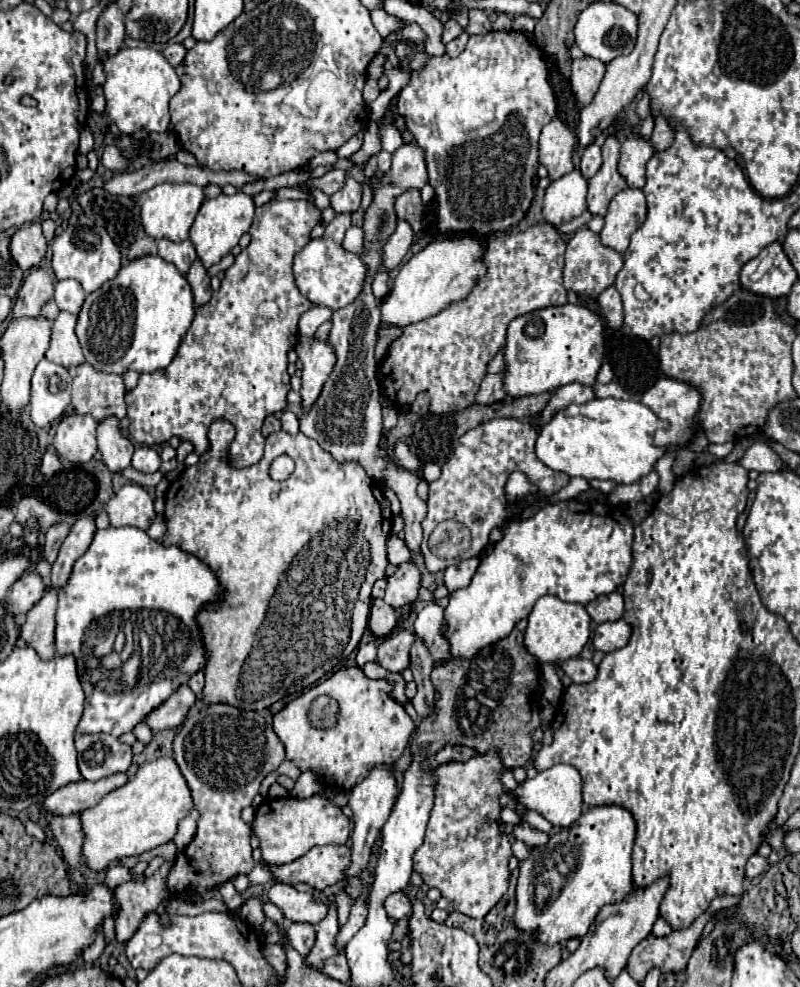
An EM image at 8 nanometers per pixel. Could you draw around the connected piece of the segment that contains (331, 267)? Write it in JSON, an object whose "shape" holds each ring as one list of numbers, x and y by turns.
{"shape":[[352,212,338,214,326,226,324,238,322,240,310,240,308,246,304,246,294,258,296,284,298,284,300,292,318,306,328,306,332,310,338,310,338,308,350,304,362,290,366,268,356,254,350,254,340,246,344,232,350,228,350,222,352,222]]}

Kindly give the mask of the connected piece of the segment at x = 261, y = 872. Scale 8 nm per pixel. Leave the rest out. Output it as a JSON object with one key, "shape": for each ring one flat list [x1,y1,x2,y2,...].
{"shape":[[256,864,256,868,254,868,254,872,250,872,250,878,252,878,252,884,264,884,264,882,272,882,274,880,274,874,266,868,266,866,262,866,262,864]]}

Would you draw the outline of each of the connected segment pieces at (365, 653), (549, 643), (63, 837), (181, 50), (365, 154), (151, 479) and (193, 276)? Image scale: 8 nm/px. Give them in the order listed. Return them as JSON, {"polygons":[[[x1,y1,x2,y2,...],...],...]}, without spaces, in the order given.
{"polygons":[[[373,642,369,644,360,644,360,648,358,648,358,653,356,654,357,666,362,668,362,666,364,666,364,664,368,664,368,662,378,662,376,655,376,644]],[[542,596,528,616,524,646,540,662,556,664,560,660,578,656,588,638,590,638,590,616,582,604,568,604,556,596]],[[40,808,40,814,44,816,44,820,48,822,56,842,60,844,62,852,64,852,64,860,68,862,68,866,72,868,72,880,76,880,76,884,80,884,84,888,84,878,78,872,78,864,80,864,80,846,82,846,82,830,78,826,78,816,58,816,52,812,46,812]],[[170,44,162,54,164,54,166,60,176,68,176,66,182,64,182,60,184,60,184,56,186,56,186,48,184,48,182,44]],[[370,122,364,130,364,144,362,148,352,156,354,162,368,162,370,156,378,154,382,150,382,142,380,142,380,124,378,122]],[[134,468,124,470,124,472,122,472,122,476,126,476,128,480,132,480,132,482,136,482,136,484,144,486,144,488,148,488,148,486,158,486,158,484,160,484,160,480,162,480,162,472,142,474,142,472,136,472]],[[196,258,196,262,192,264,190,272,188,272,188,282,192,286,192,292,194,292,194,302,196,304,206,304,212,296,212,290,210,290,210,274,208,270,204,268,202,260]]]}

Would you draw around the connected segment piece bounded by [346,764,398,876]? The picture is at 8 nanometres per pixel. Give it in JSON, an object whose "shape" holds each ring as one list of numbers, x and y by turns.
{"shape":[[378,764,370,770,370,774,352,788,352,794,350,794,350,802,348,806,352,808,354,816,354,830,352,830,352,866,346,870,348,876,356,876,360,874,366,866,368,866,368,860,370,860,370,848,374,844,374,840,378,838,378,834,382,832,382,826,384,822,388,820,390,812,392,812,392,806,396,802,396,796,398,796,398,784,396,784,396,774,394,774,394,768,388,766,388,764]]}

